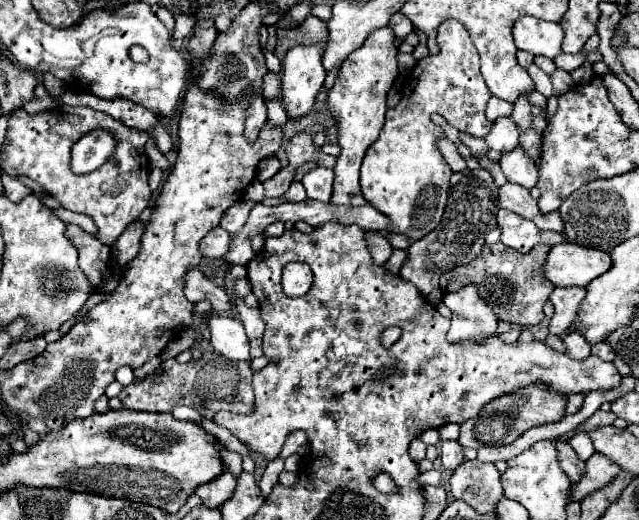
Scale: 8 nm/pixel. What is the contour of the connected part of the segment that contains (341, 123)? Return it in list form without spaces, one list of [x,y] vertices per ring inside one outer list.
[[[389,26],[369,32],[365,42],[343,60],[339,74],[335,78],[333,88],[327,94],[327,110],[337,124],[337,144],[341,148],[337,156],[337,164],[333,168],[335,182],[333,182],[333,196],[331,204],[367,204],[361,194],[359,184],[359,168],[365,156],[365,150],[377,140],[383,122],[385,122],[385,100],[387,92],[393,86],[397,76],[397,46],[395,34]]]

